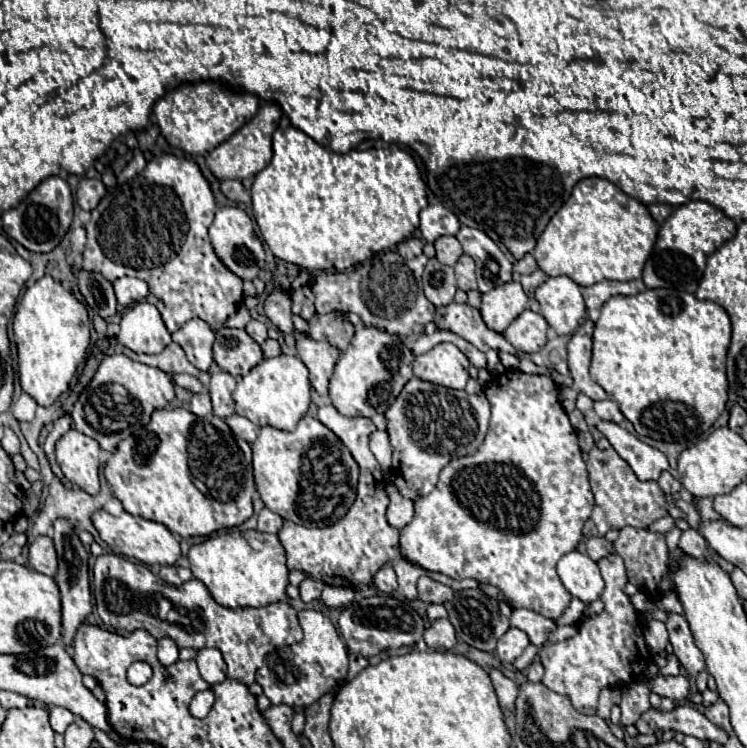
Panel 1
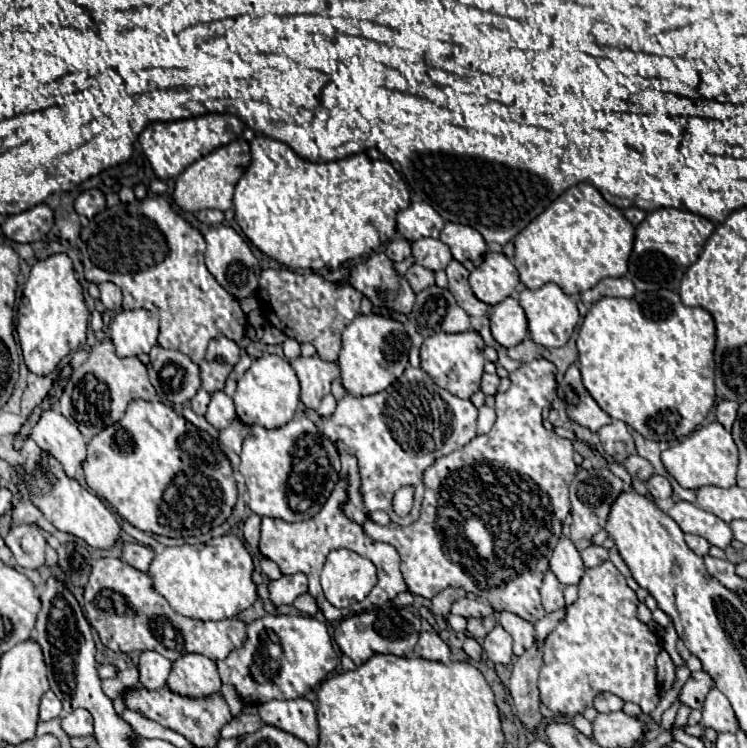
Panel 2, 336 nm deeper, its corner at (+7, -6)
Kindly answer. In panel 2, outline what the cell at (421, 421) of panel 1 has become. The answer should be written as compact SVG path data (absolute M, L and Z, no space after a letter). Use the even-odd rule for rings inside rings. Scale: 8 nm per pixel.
M408 367L400 379L388 389L368 395L346 395L338 401L336 413L330 419L322 419L322 433L338 447L338 451L350 451L358 459L364 497L368 513L382 509L398 525L410 525L418 519L420 503L424 497L422 475L438 457L444 457L476 437L478 411L470 399L460 399L450 391L438 387L422 369ZM404 485L414 487L414 507L406 517L400 517L392 509L392 497Z

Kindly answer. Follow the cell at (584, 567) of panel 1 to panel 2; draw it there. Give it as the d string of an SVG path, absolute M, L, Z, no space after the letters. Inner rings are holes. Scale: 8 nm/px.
M562 537L554 549L554 555L550 559L550 569L564 585L578 585L584 575L584 563L580 559L578 549L574 543L566 537Z

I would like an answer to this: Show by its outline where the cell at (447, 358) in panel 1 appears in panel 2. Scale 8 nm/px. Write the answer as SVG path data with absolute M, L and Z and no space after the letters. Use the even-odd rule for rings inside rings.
M466 331L466 333L434 333L428 337L420 347L420 361L422 371L426 371L434 383L446 391L450 391L456 397L468 399L474 391L480 389L480 377L484 373L484 341L478 333Z

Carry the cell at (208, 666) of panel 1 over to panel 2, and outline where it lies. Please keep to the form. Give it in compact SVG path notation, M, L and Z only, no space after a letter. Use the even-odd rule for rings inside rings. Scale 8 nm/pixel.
M190 653L182 655L176 663L172 663L172 671L168 677L168 687L180 695L188 697L206 697L220 691L218 667L204 655Z

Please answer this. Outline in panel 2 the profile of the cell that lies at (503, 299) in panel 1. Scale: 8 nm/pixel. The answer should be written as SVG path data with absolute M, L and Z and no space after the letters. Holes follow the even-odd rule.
M488 253L484 263L470 273L470 287L486 305L496 305L510 297L518 283L516 267L502 253Z

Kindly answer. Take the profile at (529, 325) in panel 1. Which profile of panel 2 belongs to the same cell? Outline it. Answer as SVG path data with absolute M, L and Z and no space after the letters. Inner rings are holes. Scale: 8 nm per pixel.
M506 297L502 303L492 307L490 327L492 337L506 349L520 345L528 337L526 313L520 307L520 303L512 297Z

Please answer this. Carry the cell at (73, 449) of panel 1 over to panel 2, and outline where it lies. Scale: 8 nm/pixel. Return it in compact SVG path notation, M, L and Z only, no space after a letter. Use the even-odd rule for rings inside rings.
M50 409L44 411L30 435L36 445L50 453L64 467L66 475L78 479L82 475L82 463L86 461L86 437L70 423L62 413Z

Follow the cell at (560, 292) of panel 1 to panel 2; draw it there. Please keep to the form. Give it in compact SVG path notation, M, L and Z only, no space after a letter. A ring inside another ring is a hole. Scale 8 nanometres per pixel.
M546 283L540 289L526 289L520 295L520 305L528 317L528 329L530 335L536 343L544 345L544 347L562 347L568 343L568 339L574 333L574 327L578 325L578 307L572 301L570 295L566 295L556 283Z

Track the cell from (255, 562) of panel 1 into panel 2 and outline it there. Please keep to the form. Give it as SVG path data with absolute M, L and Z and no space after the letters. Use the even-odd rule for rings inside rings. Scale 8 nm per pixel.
M224 535L208 545L164 547L156 553L148 569L148 575L154 581L154 589L166 597L176 613L202 621L236 617L240 611L252 607L258 599L252 573L252 555L236 535Z

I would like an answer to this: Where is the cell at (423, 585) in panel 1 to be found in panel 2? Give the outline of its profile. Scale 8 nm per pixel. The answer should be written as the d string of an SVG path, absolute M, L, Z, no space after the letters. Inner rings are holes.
M460 599L452 605L450 609L452 615L462 615L462 617L486 617L490 613L494 613L494 609L488 603L476 601L476 599Z

